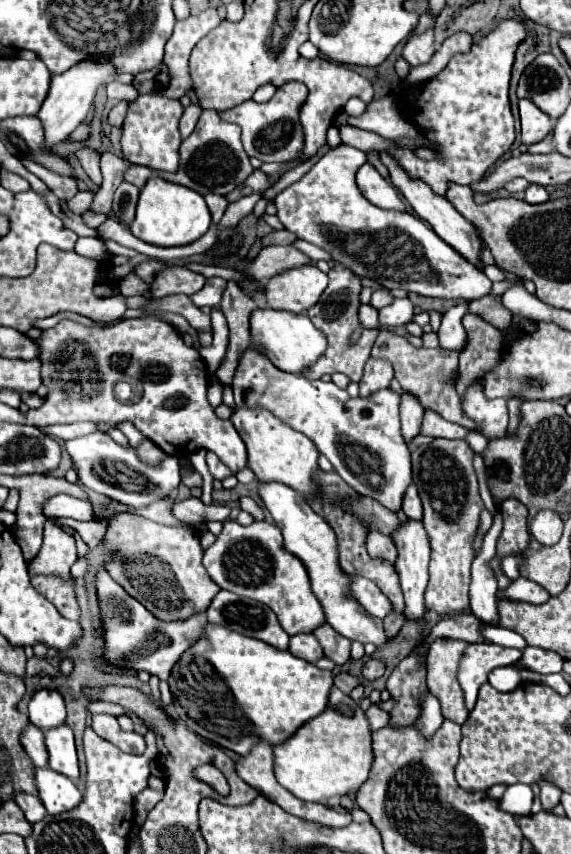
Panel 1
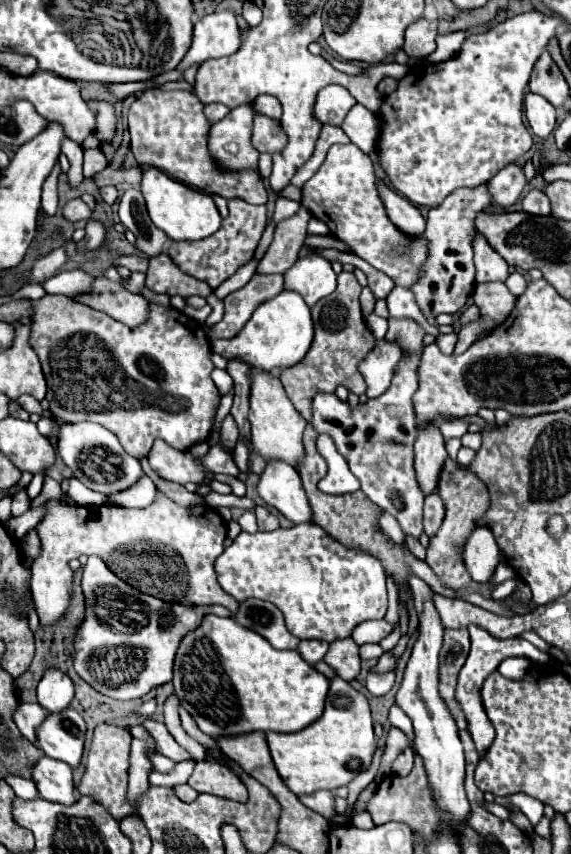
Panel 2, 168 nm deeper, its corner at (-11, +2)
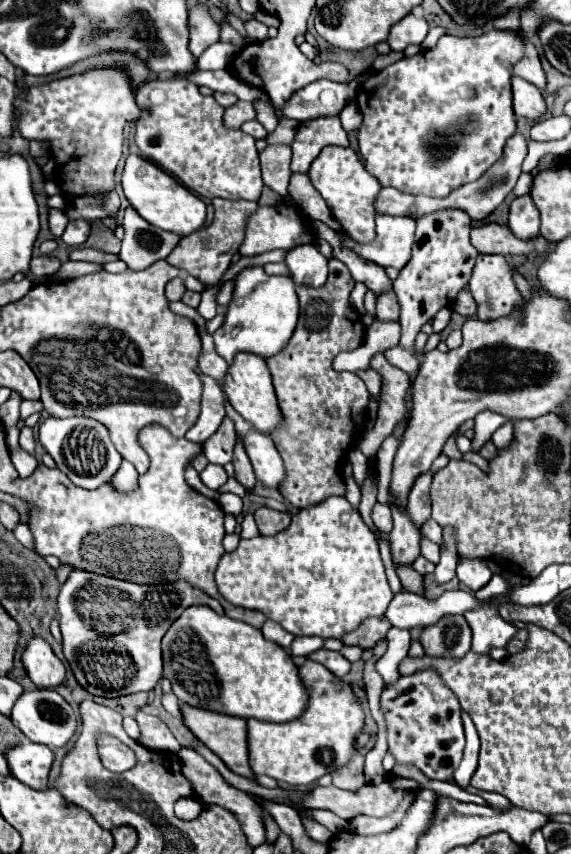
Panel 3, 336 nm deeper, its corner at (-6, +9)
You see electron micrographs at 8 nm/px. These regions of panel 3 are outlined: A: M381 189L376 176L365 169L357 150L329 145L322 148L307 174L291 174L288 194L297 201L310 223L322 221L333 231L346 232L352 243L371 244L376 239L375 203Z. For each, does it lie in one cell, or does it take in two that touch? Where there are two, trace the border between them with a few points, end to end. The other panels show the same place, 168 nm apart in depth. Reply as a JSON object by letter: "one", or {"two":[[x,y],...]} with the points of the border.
{"A":{"two":[[307,174],[306,176],[322,197],[330,215],[344,231]]}}

